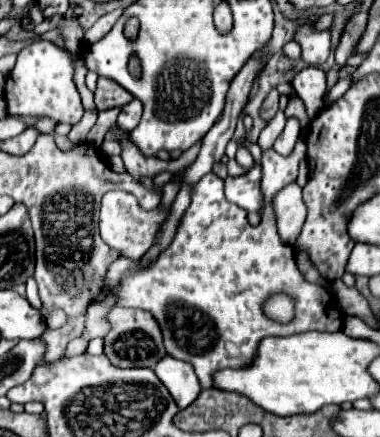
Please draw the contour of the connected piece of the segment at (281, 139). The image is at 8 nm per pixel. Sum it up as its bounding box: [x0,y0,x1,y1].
[273,119,299,155]

